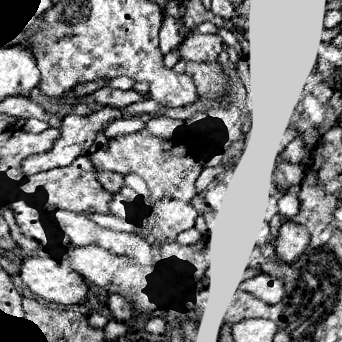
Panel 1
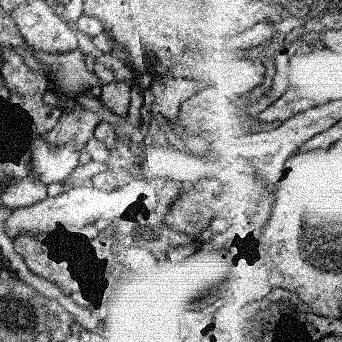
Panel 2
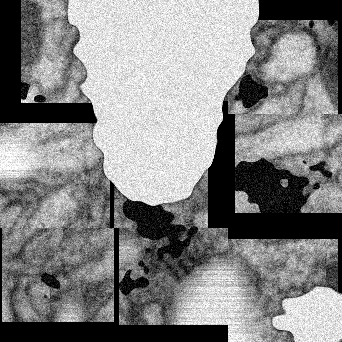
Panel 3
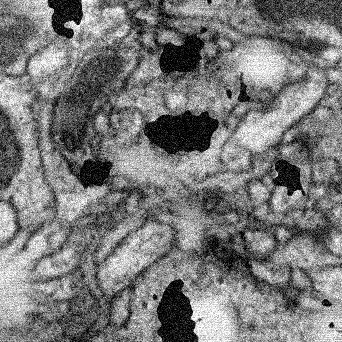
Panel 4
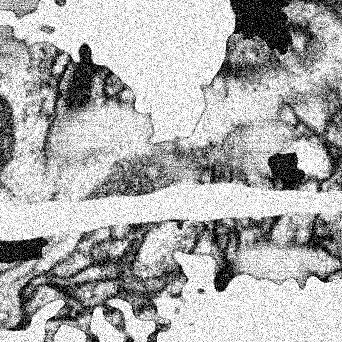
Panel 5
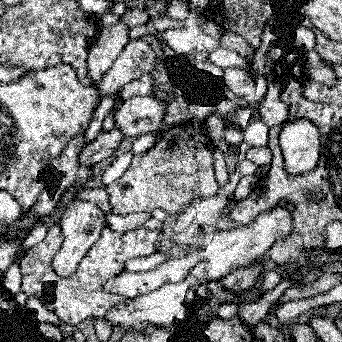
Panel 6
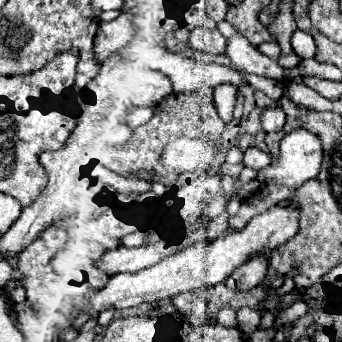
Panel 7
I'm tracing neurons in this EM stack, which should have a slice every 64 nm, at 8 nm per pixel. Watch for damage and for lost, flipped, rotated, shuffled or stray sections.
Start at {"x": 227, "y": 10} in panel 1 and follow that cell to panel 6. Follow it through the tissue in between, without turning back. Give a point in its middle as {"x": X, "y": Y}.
{"x": 134, "y": 18}

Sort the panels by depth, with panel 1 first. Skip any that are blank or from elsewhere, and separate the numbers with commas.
1, 6, 7, 3, 5, 2, 4

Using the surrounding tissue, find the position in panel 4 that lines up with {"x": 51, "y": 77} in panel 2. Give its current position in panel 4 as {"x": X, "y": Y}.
{"x": 327, "y": 243}

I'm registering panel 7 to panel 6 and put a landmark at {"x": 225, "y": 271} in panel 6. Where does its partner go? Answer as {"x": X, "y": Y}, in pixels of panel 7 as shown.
{"x": 224, "y": 276}

